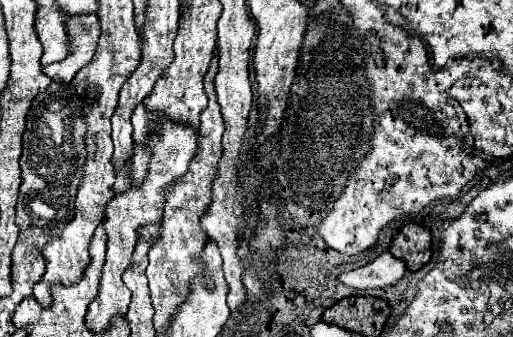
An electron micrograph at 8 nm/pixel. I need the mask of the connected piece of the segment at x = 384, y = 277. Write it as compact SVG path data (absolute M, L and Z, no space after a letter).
M382 253L372 263L346 271L338 279L340 283L354 289L374 289L396 285L404 277L404 273L406 273L404 261L392 257L390 253Z

